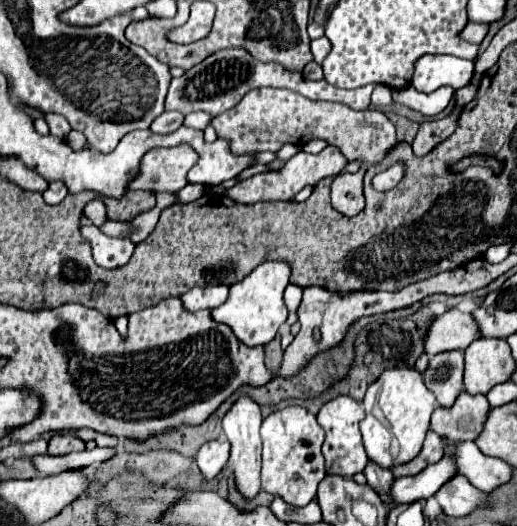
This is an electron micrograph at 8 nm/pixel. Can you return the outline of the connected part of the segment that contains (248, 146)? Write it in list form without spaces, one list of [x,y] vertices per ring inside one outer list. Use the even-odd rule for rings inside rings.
[[[287,89],[249,91],[233,109],[213,117],[209,125],[215,129],[217,137],[229,141],[233,155],[277,151],[283,143],[303,145],[309,139],[323,139],[329,145],[339,147],[349,161],[359,159],[371,167],[371,163],[379,163],[383,155],[397,143],[395,127],[383,111],[355,111],[343,103],[311,101]]]

